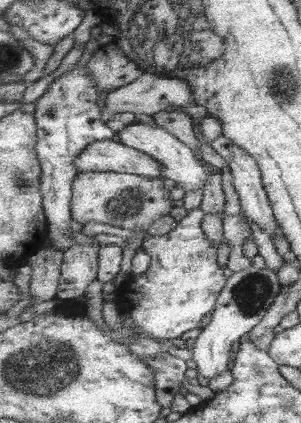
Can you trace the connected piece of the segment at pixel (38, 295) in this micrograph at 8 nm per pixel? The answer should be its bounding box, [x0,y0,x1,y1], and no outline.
[27,247,65,301]

